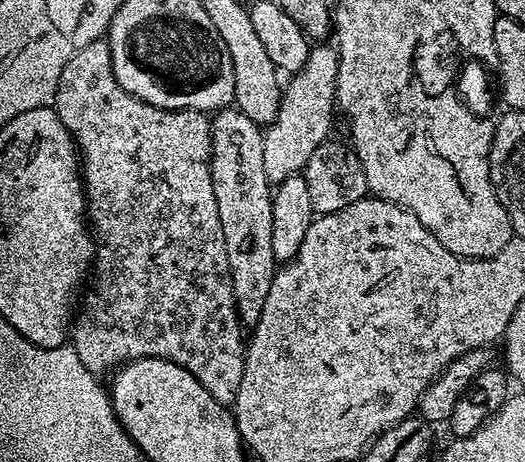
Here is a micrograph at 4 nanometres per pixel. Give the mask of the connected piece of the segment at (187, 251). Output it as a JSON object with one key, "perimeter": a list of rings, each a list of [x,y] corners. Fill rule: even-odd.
{"perimeter":[[[100,38],[89,42],[89,46],[85,46],[85,50],[77,50],[77,54],[73,54],[73,58],[61,70],[61,78],[59,85],[55,91],[55,99],[53,107],[56,114],[61,118],[61,122],[71,134],[71,139],[75,141],[78,151],[81,153],[81,175],[83,177],[83,187],[85,189],[85,212],[89,217],[90,227],[93,229],[93,275],[90,277],[91,289],[87,292],[87,297],[83,300],[83,313],[76,315],[73,320],[73,327],[69,332],[70,343],[77,350],[77,358],[81,358],[81,362],[87,367],[88,372],[102,374],[106,368],[110,370],[118,369],[120,366],[127,365],[133,360],[145,360],[149,356],[157,356],[161,360],[171,360],[175,364],[180,364],[185,370],[189,370],[193,374],[193,378],[197,378],[197,382],[201,382],[201,386],[205,386],[205,390],[209,390],[209,394],[213,394],[217,398],[217,402],[224,406],[234,405],[237,398],[237,390],[241,390],[241,374],[243,373],[243,358],[245,355],[245,328],[239,322],[239,315],[235,309],[235,299],[233,298],[233,286],[231,285],[231,275],[229,274],[229,262],[225,254],[225,234],[221,234],[221,218],[217,218],[217,198],[213,198],[213,178],[211,177],[211,121],[202,112],[174,112],[172,108],[158,108],[149,102],[141,102],[141,98],[137,98],[133,94],[129,94],[117,82],[117,78],[111,69],[111,48],[107,45],[106,39]]]}

